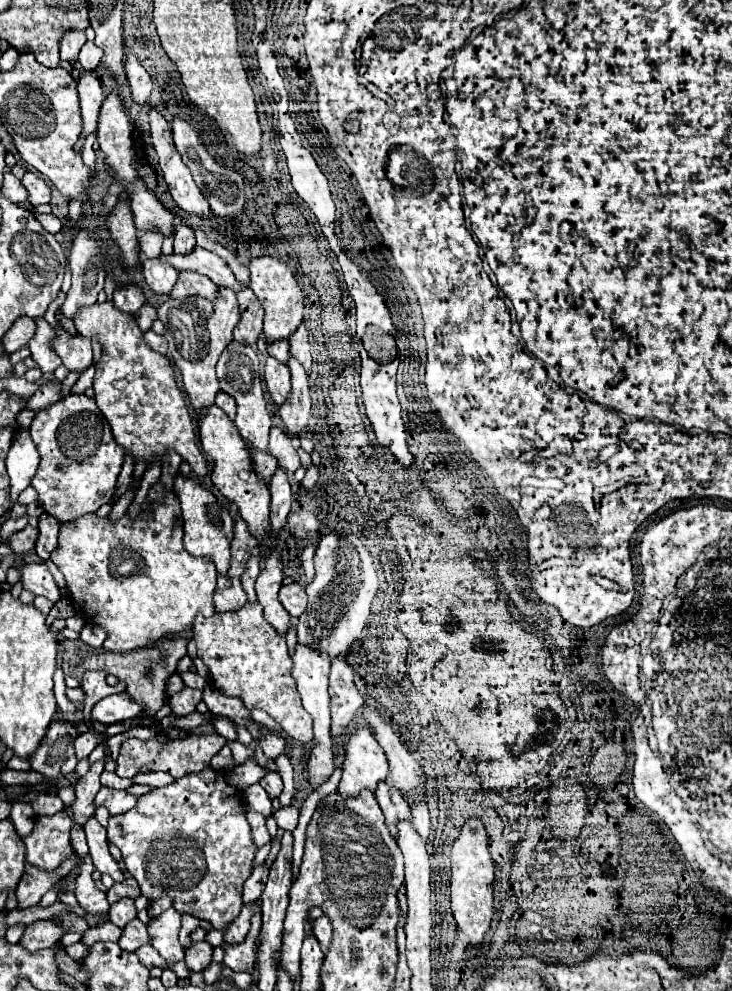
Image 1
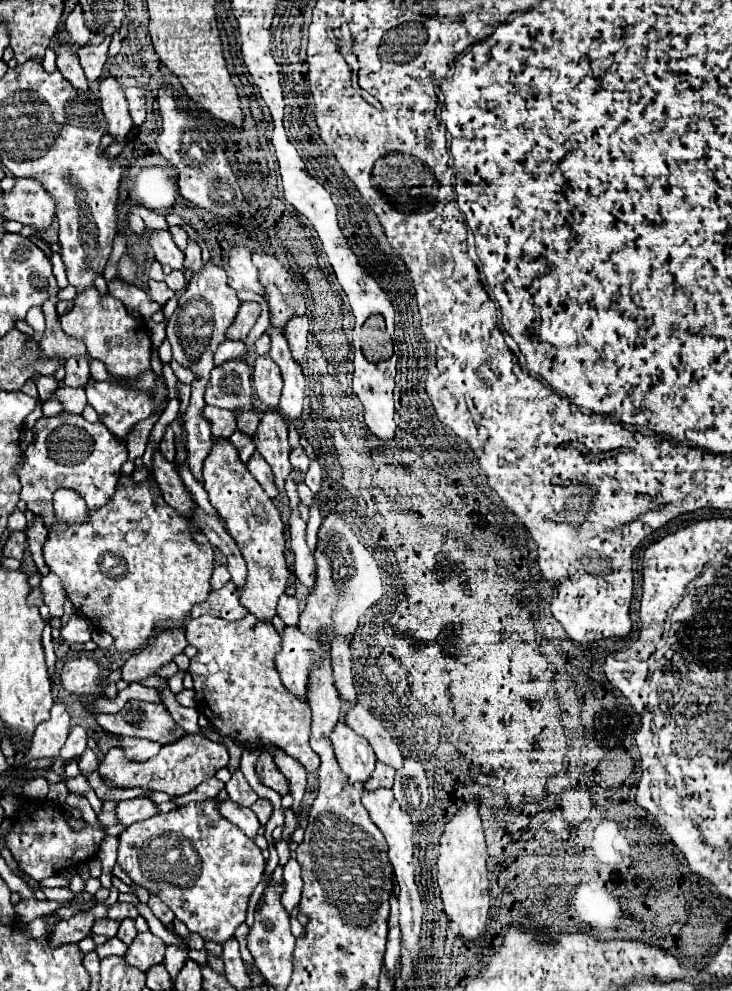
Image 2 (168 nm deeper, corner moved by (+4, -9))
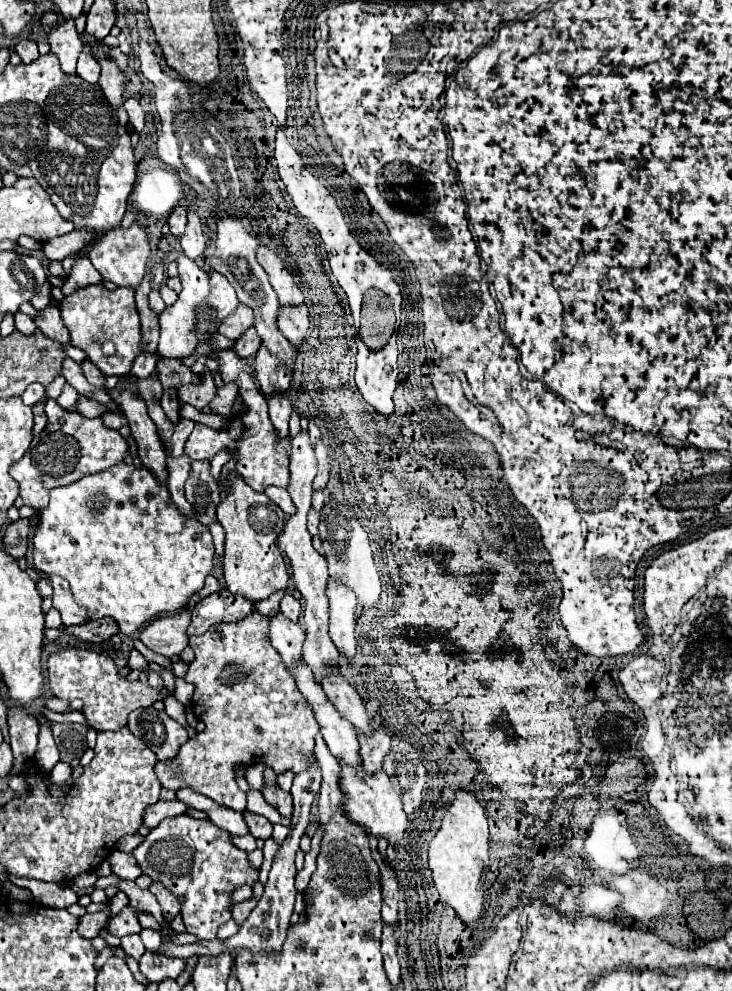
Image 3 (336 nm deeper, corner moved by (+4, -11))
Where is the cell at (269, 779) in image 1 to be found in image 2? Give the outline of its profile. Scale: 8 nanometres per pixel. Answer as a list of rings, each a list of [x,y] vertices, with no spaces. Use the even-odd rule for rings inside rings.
[[[256,800],[252,806],[250,806],[252,810],[254,810],[254,814],[258,816],[258,820],[260,820],[260,824],[264,826],[266,822],[268,822],[268,818],[270,818],[270,814],[272,814],[272,804],[268,802],[268,800]]]

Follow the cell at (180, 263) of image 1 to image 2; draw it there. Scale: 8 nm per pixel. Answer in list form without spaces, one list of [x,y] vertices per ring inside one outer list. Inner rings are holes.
[[[188,240],[188,246],[186,246],[186,268],[194,272],[194,276],[202,270],[202,250],[200,250],[200,244],[196,240]]]

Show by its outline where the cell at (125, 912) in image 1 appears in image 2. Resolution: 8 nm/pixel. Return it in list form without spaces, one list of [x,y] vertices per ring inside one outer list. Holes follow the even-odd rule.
[[[122,920],[120,930],[118,930],[116,936],[118,936],[124,944],[130,944],[136,934],[138,934],[138,932],[136,932],[136,928],[134,928],[134,920]]]

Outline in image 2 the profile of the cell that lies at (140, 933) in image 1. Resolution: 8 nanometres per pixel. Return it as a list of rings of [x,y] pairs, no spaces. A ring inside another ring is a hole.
[[[144,932],[134,938],[124,958],[128,964],[146,972],[152,966],[164,962],[164,952],[166,952],[166,944],[160,938],[156,938],[152,932]]]

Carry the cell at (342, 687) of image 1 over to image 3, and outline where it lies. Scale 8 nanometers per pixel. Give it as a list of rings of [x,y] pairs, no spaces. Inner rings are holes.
[[[332,578],[328,582],[326,594],[330,598],[330,638],[338,648],[338,652],[350,660],[356,654],[356,638],[354,638],[356,598],[344,584]]]

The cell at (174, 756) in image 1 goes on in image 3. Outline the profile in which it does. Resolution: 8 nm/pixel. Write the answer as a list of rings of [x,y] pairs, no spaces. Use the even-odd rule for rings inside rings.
[[[256,610],[246,618],[232,624],[218,624],[206,630],[206,634],[190,636],[190,646],[196,658],[190,662],[190,668],[184,676],[186,682],[196,686],[192,696],[192,710],[198,720],[206,724],[208,730],[198,732],[186,744],[180,746],[178,756],[156,762],[154,772],[166,790],[192,788],[214,802],[240,810],[246,810],[246,793],[236,784],[234,766],[236,764],[258,764],[264,762],[274,772],[302,772],[310,768],[310,758],[314,756],[314,736],[318,732],[318,722],[314,722],[314,712],[302,694],[298,694],[298,686],[294,686],[294,678],[286,672],[280,662],[278,652],[272,648],[268,638],[270,618],[258,614]]]

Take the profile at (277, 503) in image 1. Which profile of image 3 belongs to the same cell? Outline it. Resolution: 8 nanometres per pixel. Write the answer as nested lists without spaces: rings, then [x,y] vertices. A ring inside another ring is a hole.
[[[278,394],[268,398],[268,410],[270,410],[270,422],[278,438],[288,438],[288,420],[292,414],[292,402],[284,394]]]

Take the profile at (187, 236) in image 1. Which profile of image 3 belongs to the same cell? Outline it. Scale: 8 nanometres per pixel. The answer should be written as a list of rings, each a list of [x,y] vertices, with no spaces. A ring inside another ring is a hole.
[[[174,208],[174,212],[168,218],[170,224],[170,234],[174,234],[176,238],[184,236],[184,228],[186,228],[186,208]]]

